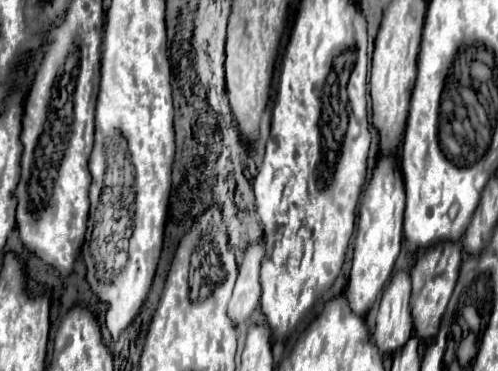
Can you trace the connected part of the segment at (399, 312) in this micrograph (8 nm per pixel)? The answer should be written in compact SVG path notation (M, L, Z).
M400 270L392 276L386 286L378 316L374 342L382 354L392 354L406 344L412 334L412 314L410 314L410 274Z

